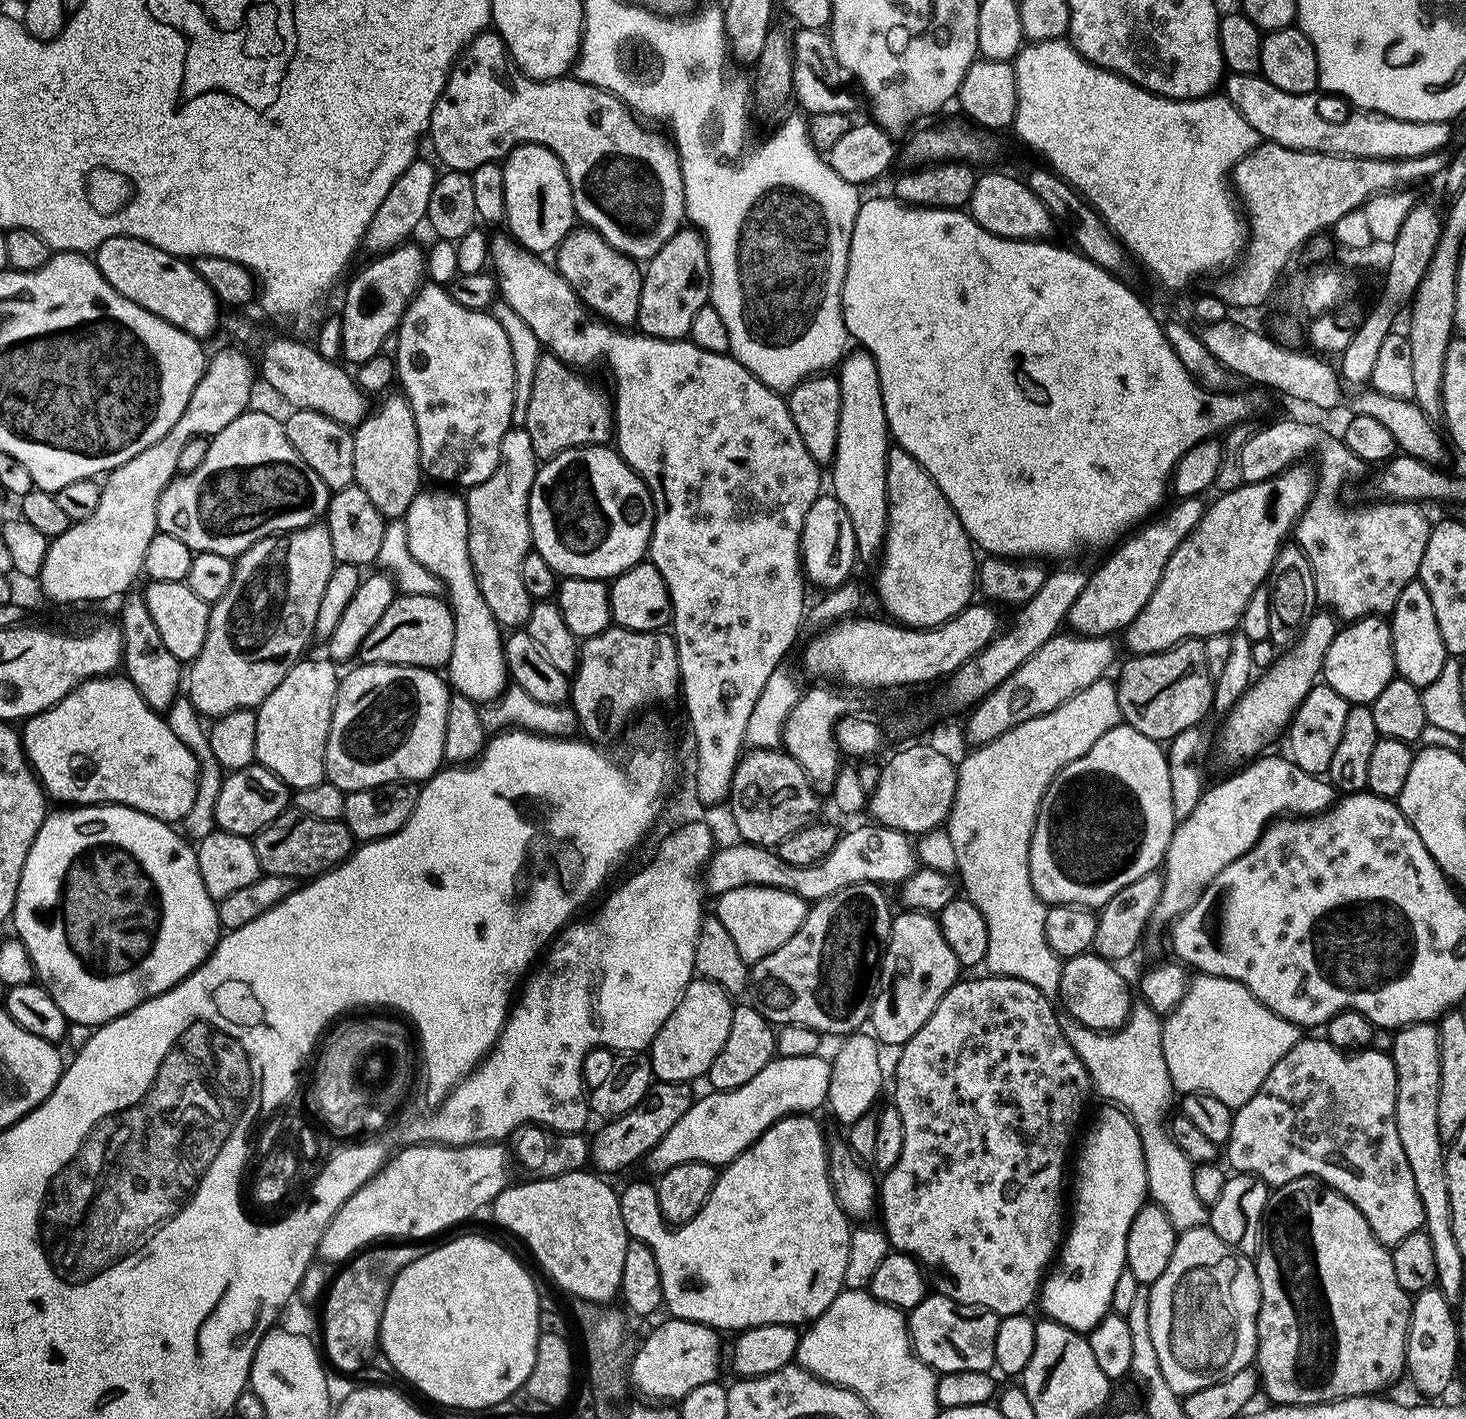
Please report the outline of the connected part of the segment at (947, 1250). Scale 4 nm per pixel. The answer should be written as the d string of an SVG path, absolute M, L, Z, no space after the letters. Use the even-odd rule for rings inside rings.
M991 974L985 975L985 980L967 980L961 979L954 987L946 994L946 998L938 1006L938 1010L934 1010L934 1014L930 1018L930 1022L926 1022L926 1026L922 1026L922 1030L918 1030L918 1034L908 1044L903 1045L900 1056L900 1061L896 1064L896 1100L894 1106L898 1110L898 1114L902 1114L902 1127L906 1130L906 1146L902 1146L902 1158L898 1158L898 1166L894 1166L894 1170L890 1170L883 1177L884 1185L880 1188L880 1208L884 1211L884 1224L882 1231L888 1237L888 1243L898 1252L904 1252L907 1256L914 1256L920 1261L921 1265L930 1273L931 1283L934 1285L935 1291L941 1296L949 1296L954 1302L965 1304L971 1308L985 1308L994 1314L998 1314L1002 1318L1005 1316L1023 1316L1029 1311L1028 1307L1032 1303L1037 1303L1038 1297L1042 1292L1042 1284L1036 1280L1012 1280L1016 1276L1015 1268L1036 1268L1039 1264L1051 1265L1057 1259L1058 1253L1062 1248L1062 1241L1066 1236L1066 1212L1064 1216L1064 1180L1060 1176L1055 1176L1052 1173L1052 1164L1048 1159L1051 1156L1060 1156L1056 1160L1056 1168L1060 1172L1069 1171L1070 1160L1064 1155L1068 1152L1068 1147L1072 1144L1072 1124L1076 1124L1084 1116L1084 1111L1088 1108L1088 1099L1094 1096L1092 1087L1092 1079L1086 1070L1086 1066L1082 1062L1082 1058L1077 1054L1076 1048L1068 1040L1068 1035L1064 1033L1064 1025L1061 1017L1056 1017L1056 1008L1049 997L1043 996L1034 986L1030 986L1030 982L1022 982L1014 978L1006 978L1005 976L994 976ZM972 1248L976 1252L980 1252L976 1256L976 1260L980 1264L988 1264L988 1268L992 1272L996 1272L996 1276L1000 1280L972 1280Z

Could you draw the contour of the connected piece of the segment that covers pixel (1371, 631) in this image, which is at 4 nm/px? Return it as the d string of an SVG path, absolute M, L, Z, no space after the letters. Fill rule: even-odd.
M1369 618L1349 623L1345 630L1337 631L1336 641L1324 659L1323 679L1342 698L1346 698L1353 706L1371 706L1390 686L1392 680L1397 679L1396 659L1392 645L1392 626L1387 619Z

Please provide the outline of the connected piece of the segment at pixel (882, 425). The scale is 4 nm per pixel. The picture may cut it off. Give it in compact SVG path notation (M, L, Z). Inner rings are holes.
M867 351L849 355L838 372L840 381L840 429L836 455L831 465L832 488L836 501L846 510L856 535L856 550L861 561L875 561L888 537L888 444L890 433L880 389L880 375Z

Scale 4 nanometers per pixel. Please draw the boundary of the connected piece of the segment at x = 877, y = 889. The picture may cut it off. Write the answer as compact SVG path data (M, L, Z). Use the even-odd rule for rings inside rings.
M859 884L825 900L815 901L802 930L798 930L798 934L794 934L794 938L790 938L790 942L786 942L782 950L774 950L770 958L762 958L762 962L751 965L751 987L754 992L756 988L756 996L760 999L759 1007L773 1025L791 1026L813 1034L821 1032L824 1036L849 1038L871 1021L886 951L885 933L876 932L876 924L888 926L894 919L894 911L888 905L888 896L884 892L887 891L878 884Z

